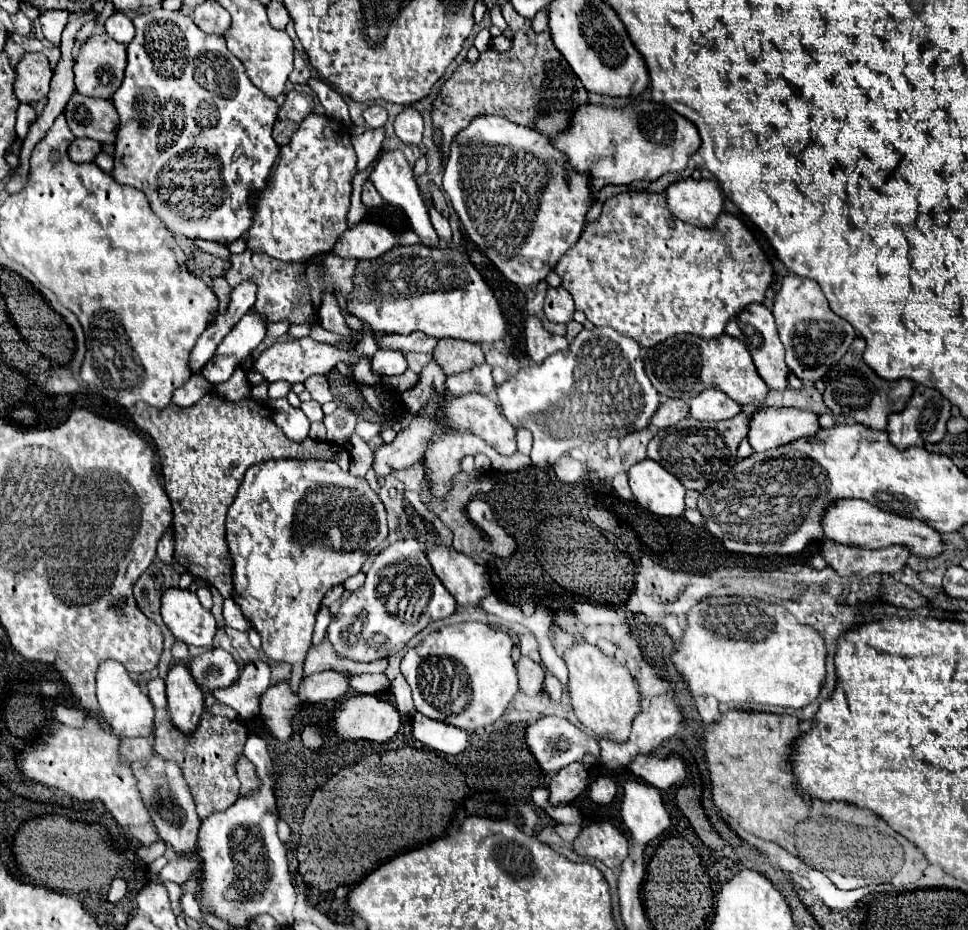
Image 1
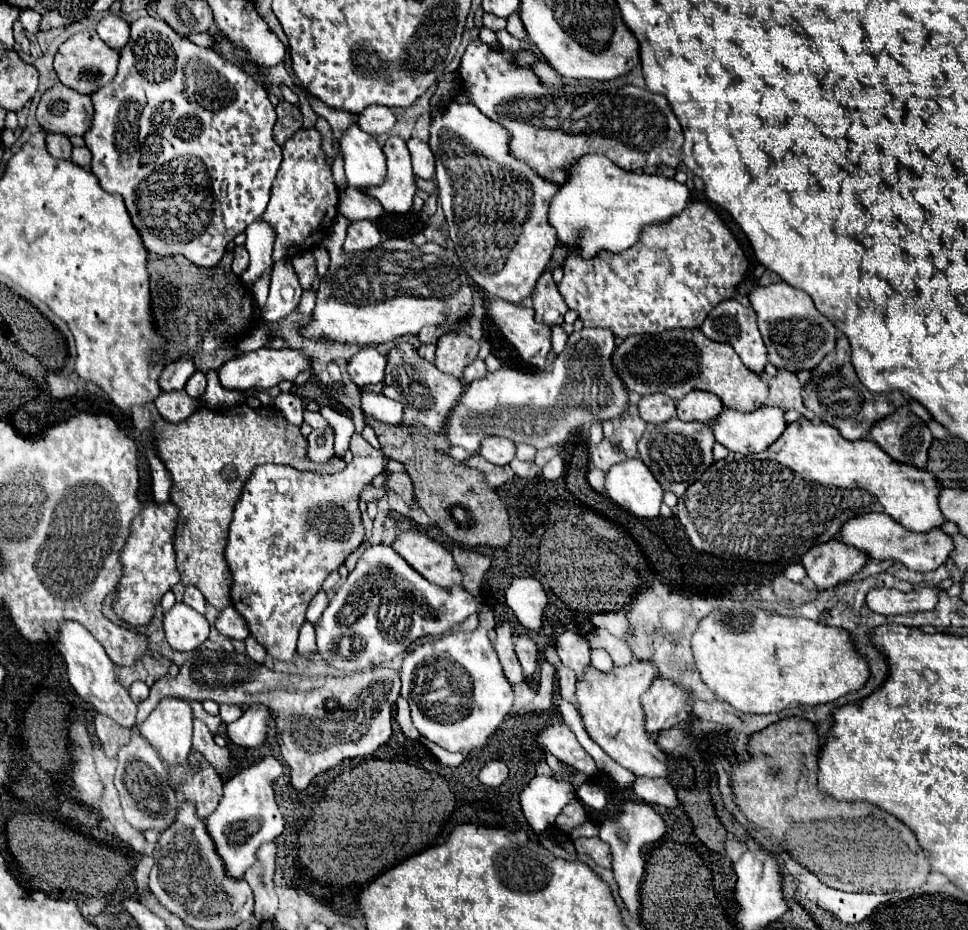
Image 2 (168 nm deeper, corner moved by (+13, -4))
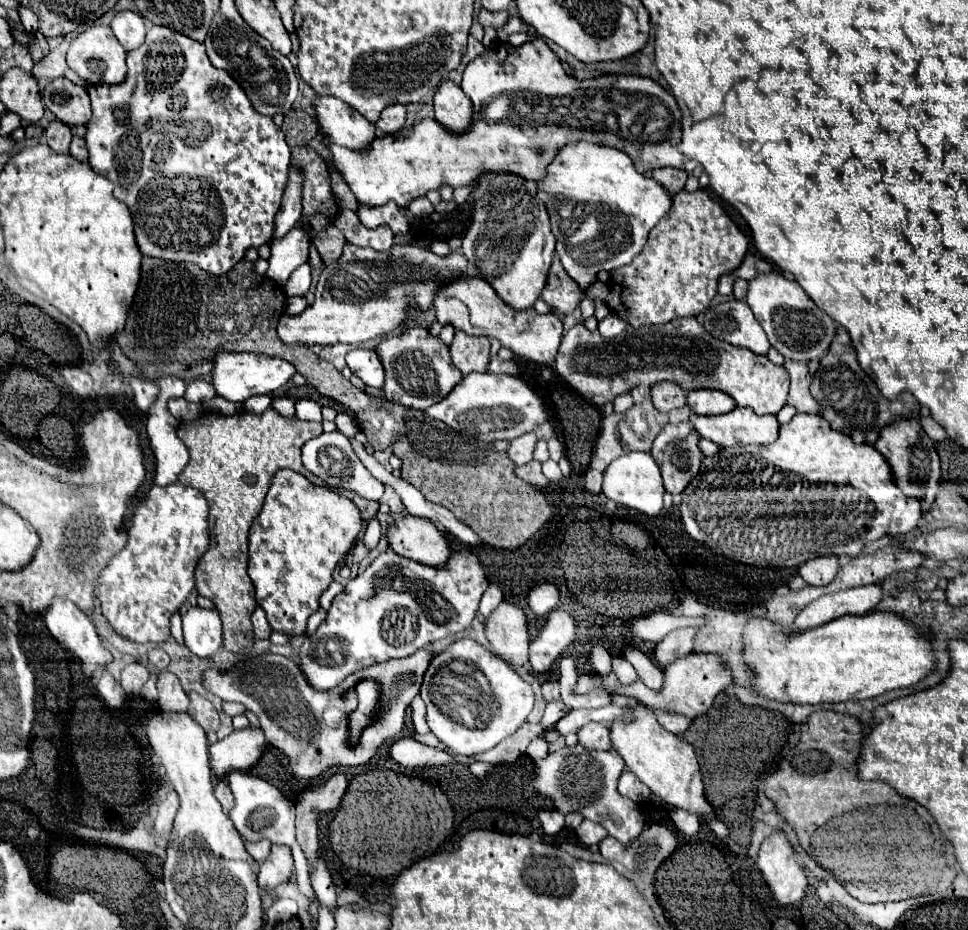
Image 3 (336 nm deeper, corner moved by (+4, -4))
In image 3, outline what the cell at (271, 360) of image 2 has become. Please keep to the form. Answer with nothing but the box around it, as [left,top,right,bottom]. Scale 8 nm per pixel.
[211,352,295,402]

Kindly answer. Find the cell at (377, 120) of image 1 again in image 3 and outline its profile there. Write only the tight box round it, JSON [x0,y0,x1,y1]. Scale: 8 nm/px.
[377,104,405,134]

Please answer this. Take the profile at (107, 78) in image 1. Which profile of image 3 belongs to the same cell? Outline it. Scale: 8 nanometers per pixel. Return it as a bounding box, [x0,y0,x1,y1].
[67,26,127,84]

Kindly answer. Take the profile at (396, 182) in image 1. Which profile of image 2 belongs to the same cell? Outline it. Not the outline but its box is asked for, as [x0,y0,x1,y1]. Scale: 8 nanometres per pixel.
[340,124,386,190]

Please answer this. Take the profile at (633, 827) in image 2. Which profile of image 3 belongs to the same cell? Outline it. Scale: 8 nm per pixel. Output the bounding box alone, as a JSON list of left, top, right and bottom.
[523,742,643,844]

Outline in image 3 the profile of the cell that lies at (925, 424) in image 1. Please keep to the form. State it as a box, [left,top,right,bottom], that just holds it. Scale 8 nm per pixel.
[875,420,941,512]

